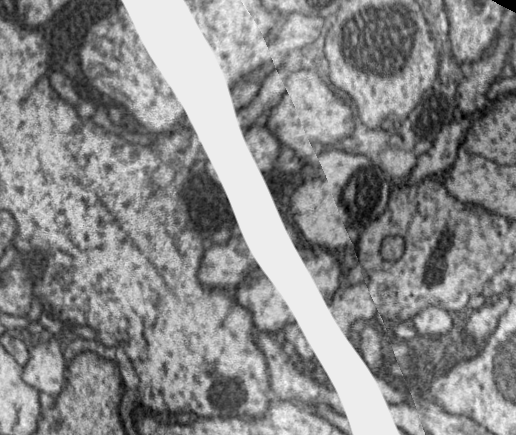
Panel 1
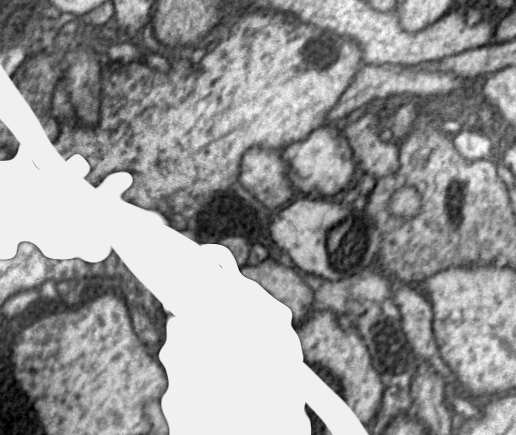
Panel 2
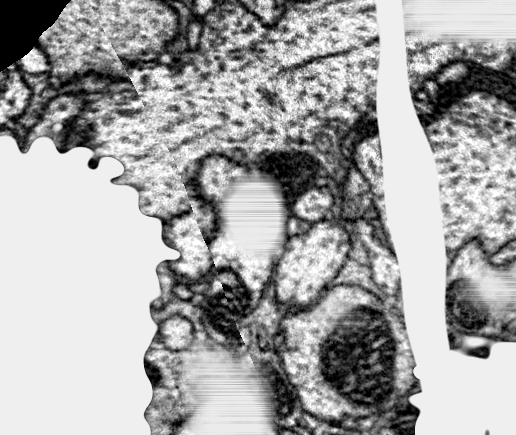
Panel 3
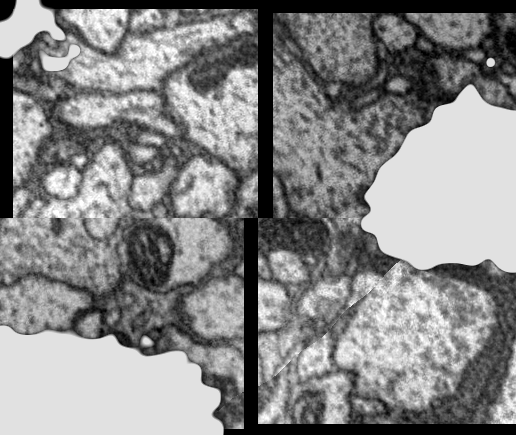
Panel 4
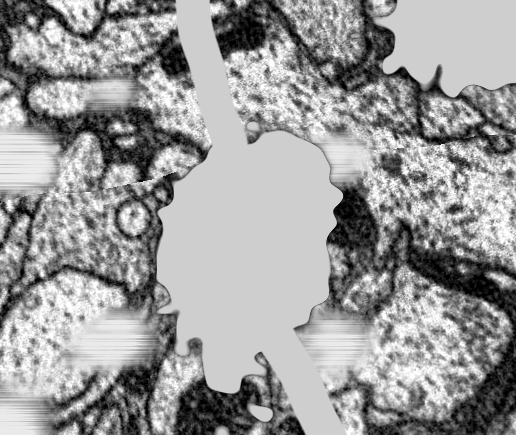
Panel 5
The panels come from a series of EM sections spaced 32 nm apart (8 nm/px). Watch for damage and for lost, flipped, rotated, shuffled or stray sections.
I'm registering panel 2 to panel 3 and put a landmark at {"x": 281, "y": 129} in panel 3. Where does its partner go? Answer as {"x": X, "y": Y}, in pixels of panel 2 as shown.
{"x": 187, "y": 186}

